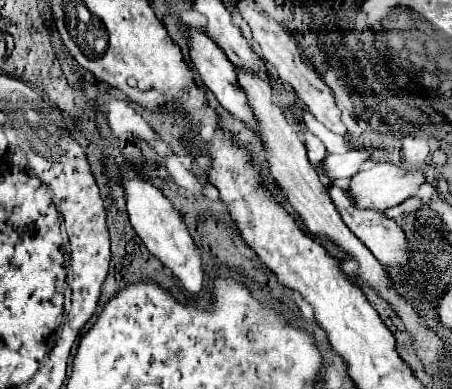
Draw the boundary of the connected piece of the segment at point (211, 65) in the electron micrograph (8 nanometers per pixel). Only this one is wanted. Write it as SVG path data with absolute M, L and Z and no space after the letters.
M191 29L191 45L189 45L189 55L191 55L191 61L195 65L195 69L199 71L203 83L207 85L207 89L211 89L215 93L215 97L219 99L219 103L237 119L241 119L249 129L255 131L255 125L257 125L257 119L253 115L253 109L247 101L247 95L243 91L243 87L239 85L237 81L237 71L233 67L233 63L227 59L227 55L223 53L223 49L219 49L207 35L199 33L197 29Z

